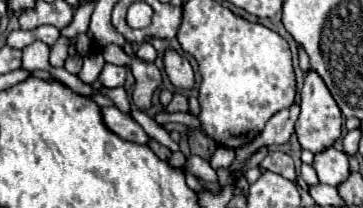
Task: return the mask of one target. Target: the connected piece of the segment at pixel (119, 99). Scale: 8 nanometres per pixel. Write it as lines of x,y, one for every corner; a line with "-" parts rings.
102,87
100,92
105,96
108,96
114,103
114,105
123,113
130,115
130,102
127,93
123,87
118,87
115,89
108,89

